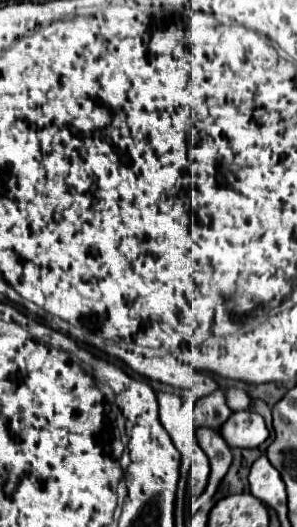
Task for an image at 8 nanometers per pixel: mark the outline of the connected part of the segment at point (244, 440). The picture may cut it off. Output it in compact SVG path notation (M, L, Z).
M243 410L229 416L229 420L221 426L221 436L231 448L257 448L267 440L269 430L257 412Z

